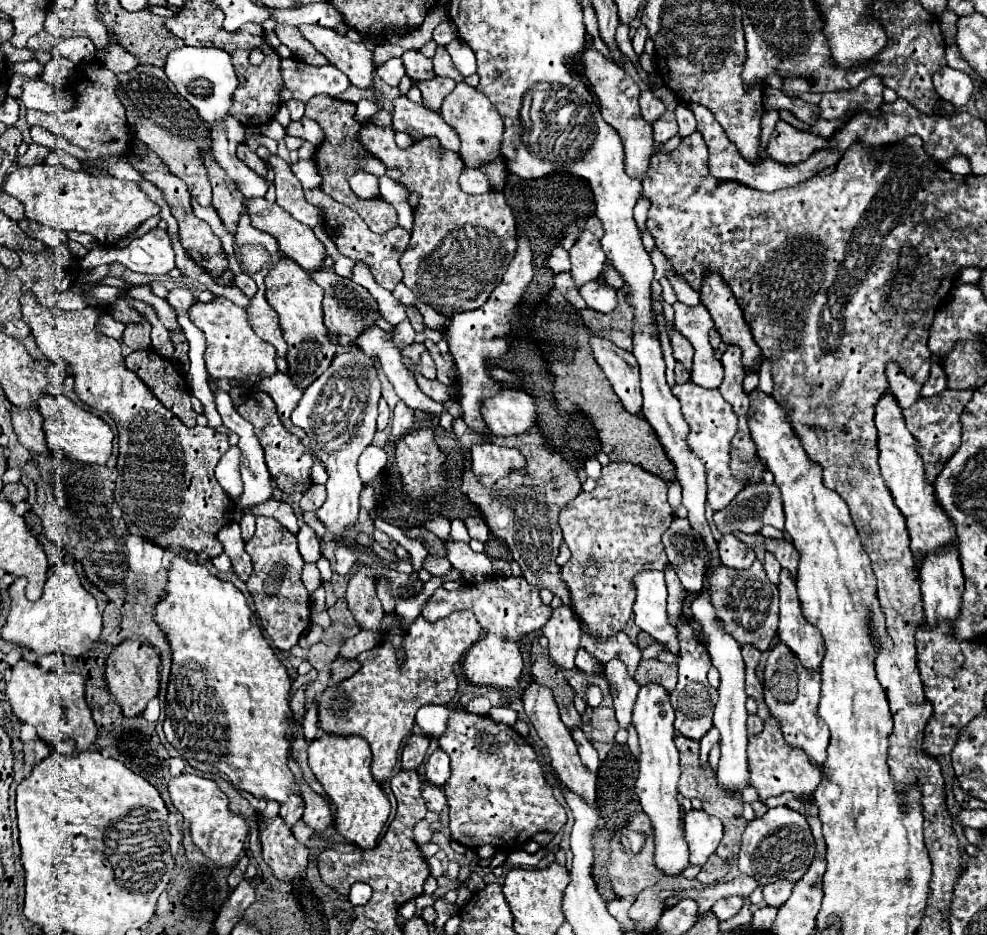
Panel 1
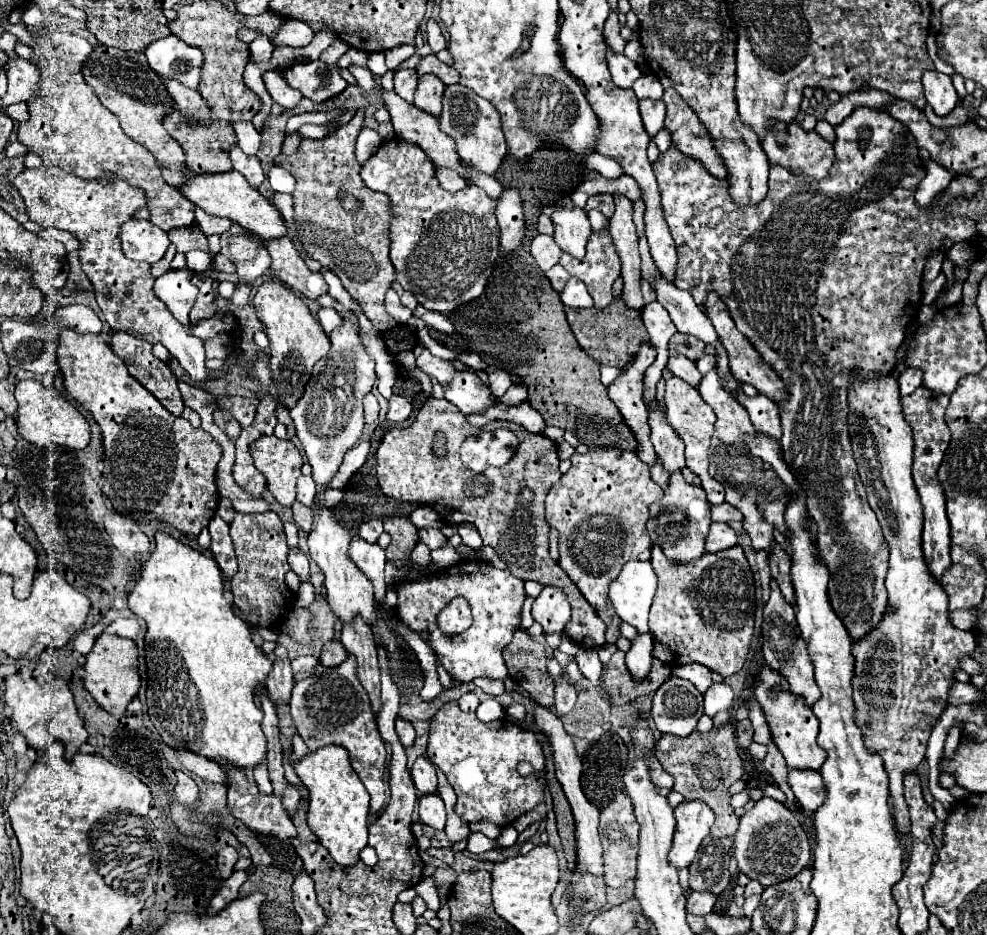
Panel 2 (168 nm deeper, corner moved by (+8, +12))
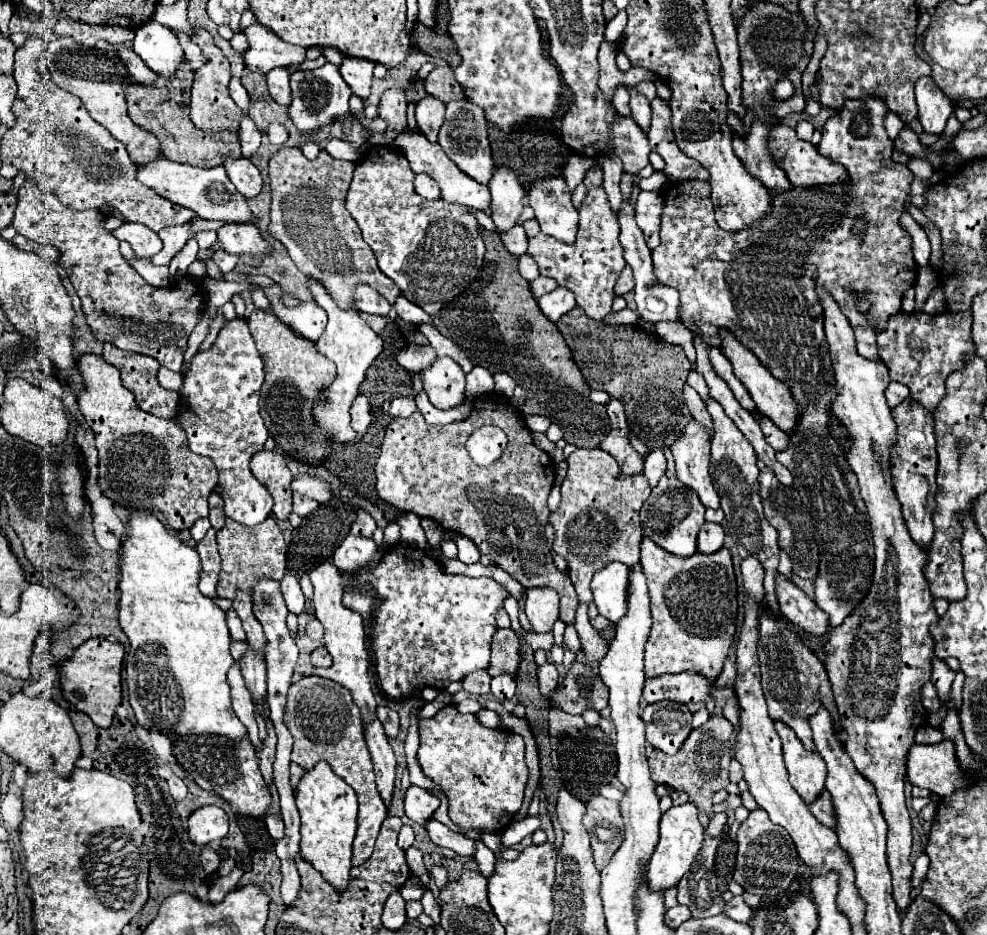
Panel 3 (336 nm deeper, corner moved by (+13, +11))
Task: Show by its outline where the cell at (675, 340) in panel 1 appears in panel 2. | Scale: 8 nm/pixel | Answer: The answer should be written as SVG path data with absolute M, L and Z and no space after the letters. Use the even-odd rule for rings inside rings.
M673 356L673 358L669 358L667 368L669 368L677 378L685 380L687 384L691 384L693 388L697 388L699 382L701 382L701 374L699 374L697 366L695 366L691 360L687 360L685 356Z

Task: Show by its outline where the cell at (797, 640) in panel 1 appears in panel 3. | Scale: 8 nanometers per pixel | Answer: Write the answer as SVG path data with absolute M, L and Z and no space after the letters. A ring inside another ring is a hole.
M762 613L760 617L760 641L758 641L758 659L762 671L762 687L766 693L770 717L774 721L784 721L794 729L806 749L814 747L812 733L808 725L810 713L818 711L818 705L826 705L830 713L834 713L834 721L838 721L838 711L834 705L832 689L826 677L824 663L816 657L816 653L804 643L804 639L788 625L780 625L770 613Z

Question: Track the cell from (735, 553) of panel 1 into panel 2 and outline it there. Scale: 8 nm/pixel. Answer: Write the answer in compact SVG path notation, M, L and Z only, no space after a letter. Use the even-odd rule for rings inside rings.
M713 522L711 530L705 538L705 550L707 552L719 552L719 550L727 550L731 546L737 544L737 536L735 532L729 528L729 524L723 522Z

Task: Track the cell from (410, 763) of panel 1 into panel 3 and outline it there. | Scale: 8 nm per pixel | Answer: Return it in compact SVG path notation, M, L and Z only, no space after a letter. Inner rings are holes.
M378 707L378 709L376 709L376 715L378 715L378 719L382 721L386 735L388 735L388 737L396 737L398 731L400 731L398 713L392 711L392 709L388 709L388 707Z

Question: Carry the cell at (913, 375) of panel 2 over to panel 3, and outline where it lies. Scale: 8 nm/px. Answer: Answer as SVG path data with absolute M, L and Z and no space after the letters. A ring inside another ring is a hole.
M890 383L888 385L888 389L886 389L886 401L888 401L888 405L892 405L892 407L896 407L902 399L906 399L910 395L910 391L906 389L906 385L904 383Z

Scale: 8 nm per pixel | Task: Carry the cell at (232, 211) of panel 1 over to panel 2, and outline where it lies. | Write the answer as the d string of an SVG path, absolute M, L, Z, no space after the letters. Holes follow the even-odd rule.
M171 110L163 116L165 130L179 142L185 152L185 164L193 174L207 174L207 172L227 172L231 168L229 150L237 144L237 136L231 124L221 120L197 120L195 116L183 114L179 110Z

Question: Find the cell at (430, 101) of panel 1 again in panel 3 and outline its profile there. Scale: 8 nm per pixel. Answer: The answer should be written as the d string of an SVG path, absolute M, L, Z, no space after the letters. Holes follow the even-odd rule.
M428 93L416 105L416 123L418 123L418 129L430 141L436 141L438 139L438 129L440 129L442 121L444 121L444 103Z

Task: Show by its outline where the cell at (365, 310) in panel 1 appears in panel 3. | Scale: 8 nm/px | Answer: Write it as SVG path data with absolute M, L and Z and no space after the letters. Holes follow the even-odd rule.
M226 223L218 231L220 249L232 255L248 255L248 257L270 257L272 245L260 235L256 225L230 225Z

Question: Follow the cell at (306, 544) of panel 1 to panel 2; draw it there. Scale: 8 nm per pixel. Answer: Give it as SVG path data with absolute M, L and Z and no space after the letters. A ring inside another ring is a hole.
M301 550L289 552L289 566L299 576L301 582L307 582L307 578L309 578L309 558Z

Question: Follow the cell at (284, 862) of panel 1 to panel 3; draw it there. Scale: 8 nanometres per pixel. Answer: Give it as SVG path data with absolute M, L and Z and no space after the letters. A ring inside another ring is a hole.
M174 737L172 743L178 763L202 789L220 795L246 817L264 817L270 811L272 795L262 779L258 769L258 755L248 737L238 741L238 745L222 741L222 737Z

